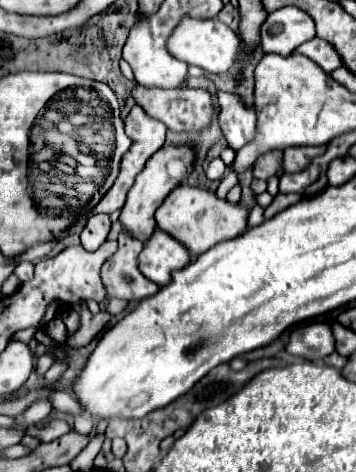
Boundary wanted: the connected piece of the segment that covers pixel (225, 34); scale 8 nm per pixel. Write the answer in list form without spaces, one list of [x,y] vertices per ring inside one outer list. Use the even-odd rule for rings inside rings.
[[[218,18],[214,20],[182,20],[178,28],[172,32],[172,38],[168,40],[170,54],[174,54],[178,60],[186,62],[188,66],[198,66],[204,72],[222,74],[234,68],[240,52],[240,38],[236,32],[232,32],[226,24],[222,24]]]

